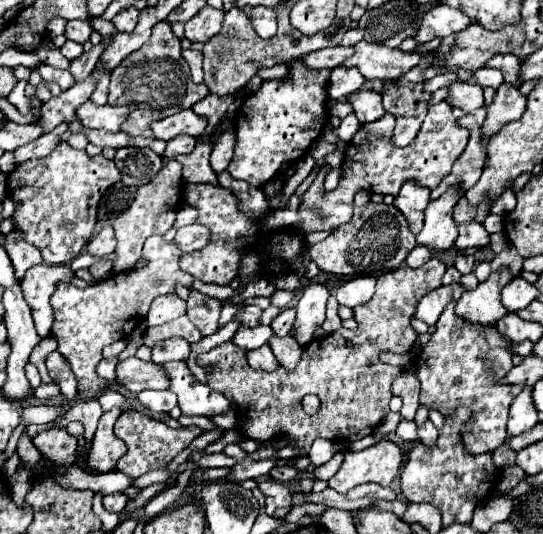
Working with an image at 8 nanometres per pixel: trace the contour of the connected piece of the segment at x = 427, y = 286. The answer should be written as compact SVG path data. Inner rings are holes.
M431 258L421 268L401 266L393 272L383 272L377 276L377 290L373 298L355 308L359 328L339 328L325 338L315 338L303 348L297 372L285 372L281 366L275 372L253 370L243 348L235 346L233 342L223 344L221 348L201 356L205 364L213 364L213 376L209 376L207 386L237 402L239 428L243 436L257 442L289 436L295 440L295 446L299 446L301 454L307 454L317 436L329 440L341 438L347 442L371 436L377 424L381 424L381 420L387 416L389 400L393 396L389 388L391 382L401 374L401 368L383 364L379 360L379 352L409 352L417 340L417 332L409 324L417 300L441 286L445 268L447 266L443 262ZM307 394L317 394L321 400L317 416L309 416L301 408L301 400Z

